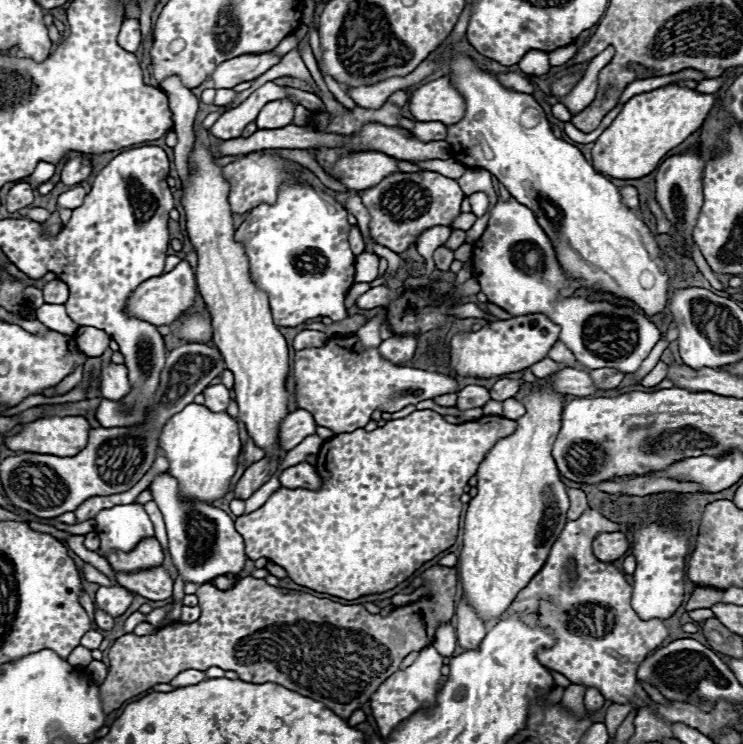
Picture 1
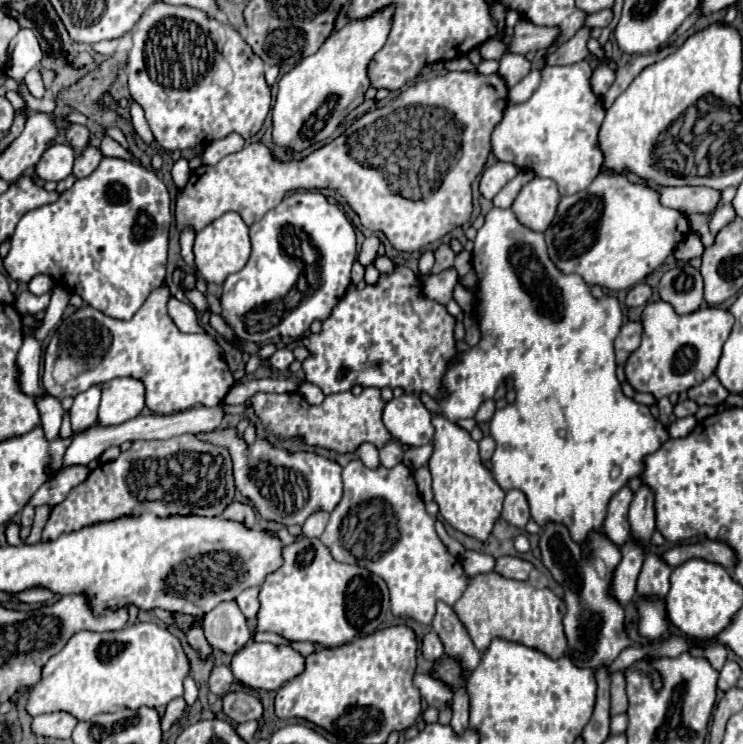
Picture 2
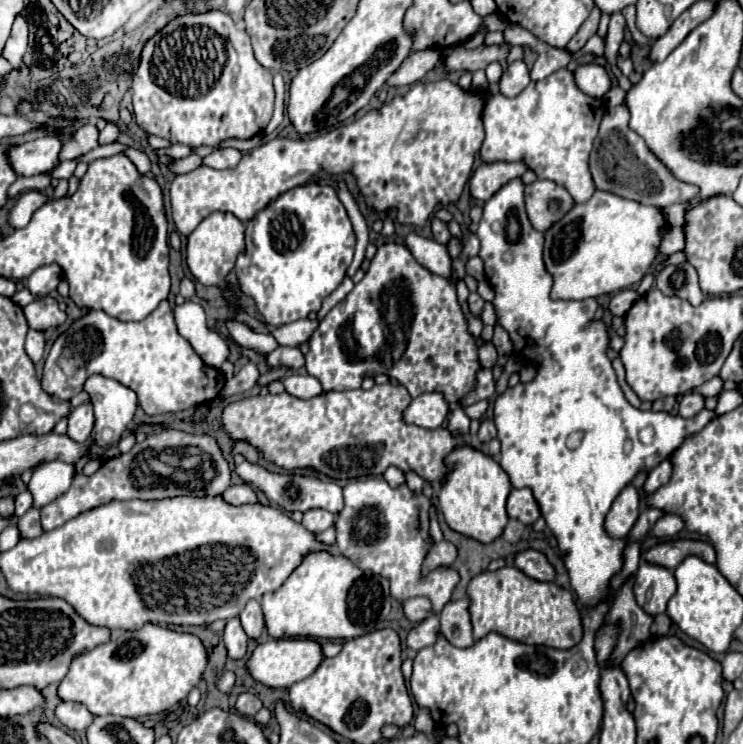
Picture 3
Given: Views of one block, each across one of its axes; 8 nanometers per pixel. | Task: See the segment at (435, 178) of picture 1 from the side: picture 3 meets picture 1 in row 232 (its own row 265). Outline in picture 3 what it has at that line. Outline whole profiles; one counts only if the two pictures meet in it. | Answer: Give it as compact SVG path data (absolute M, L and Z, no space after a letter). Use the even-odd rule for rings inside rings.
M384 244L378 248L366 276L322 318L306 344L310 350L306 352L304 366L310 376L320 380L324 392L360 388L364 378L386 374L402 384L412 398L424 392L440 392L452 408L474 388L476 372L480 368L476 342L466 330L466 318L456 298L456 286L442 276L430 274L414 260L412 252L400 244Z

